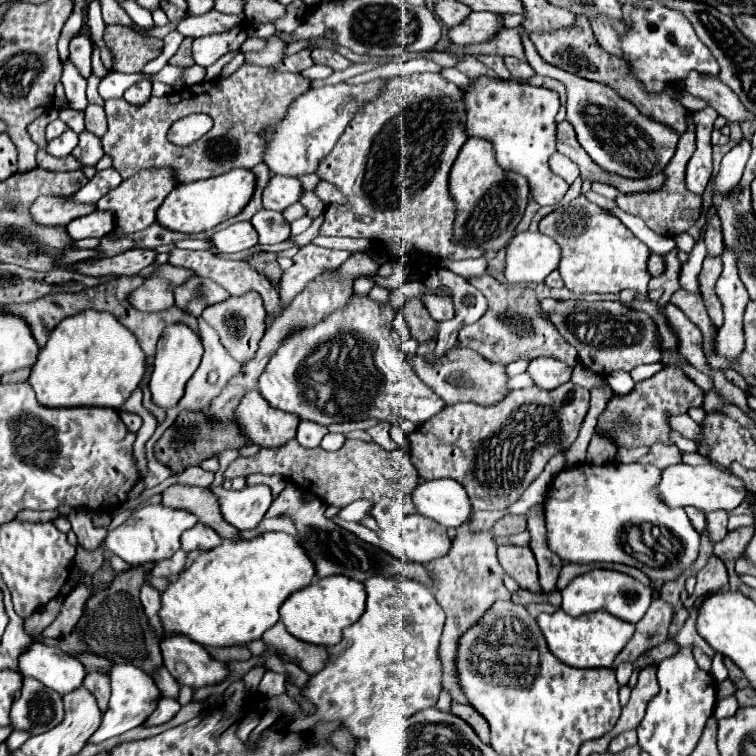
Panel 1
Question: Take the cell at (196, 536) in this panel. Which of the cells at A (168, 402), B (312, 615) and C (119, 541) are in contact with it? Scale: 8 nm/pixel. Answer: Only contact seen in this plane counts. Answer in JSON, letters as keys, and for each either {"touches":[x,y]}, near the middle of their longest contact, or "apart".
{"A":"apart","B":"apart","C":{"touches":[184,531]}}

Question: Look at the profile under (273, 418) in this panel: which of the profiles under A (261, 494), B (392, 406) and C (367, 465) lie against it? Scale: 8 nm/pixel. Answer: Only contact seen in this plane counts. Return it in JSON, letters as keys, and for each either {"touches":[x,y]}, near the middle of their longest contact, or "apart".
{"A":"apart","B":{"touches":[276,407]},"C":{"touches":[278,445]}}

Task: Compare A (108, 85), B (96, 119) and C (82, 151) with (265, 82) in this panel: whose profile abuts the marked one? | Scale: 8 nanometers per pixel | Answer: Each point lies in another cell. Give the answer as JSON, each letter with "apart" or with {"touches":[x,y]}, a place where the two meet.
{"A":{"touches":[113,98]},"B":{"touches":[107,121]},"C":{"touches":[101,146]}}

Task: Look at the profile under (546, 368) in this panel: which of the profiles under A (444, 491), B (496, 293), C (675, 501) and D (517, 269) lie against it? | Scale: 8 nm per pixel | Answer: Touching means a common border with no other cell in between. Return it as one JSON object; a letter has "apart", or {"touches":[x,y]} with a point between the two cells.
{"A":"apart","B":{"touches":[554,357]},"C":"apart","D":"apart"}

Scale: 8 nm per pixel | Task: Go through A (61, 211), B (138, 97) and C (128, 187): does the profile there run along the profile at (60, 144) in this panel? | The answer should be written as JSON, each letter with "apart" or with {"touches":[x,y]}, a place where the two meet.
{"A":"apart","B":"apart","C":"apart"}

